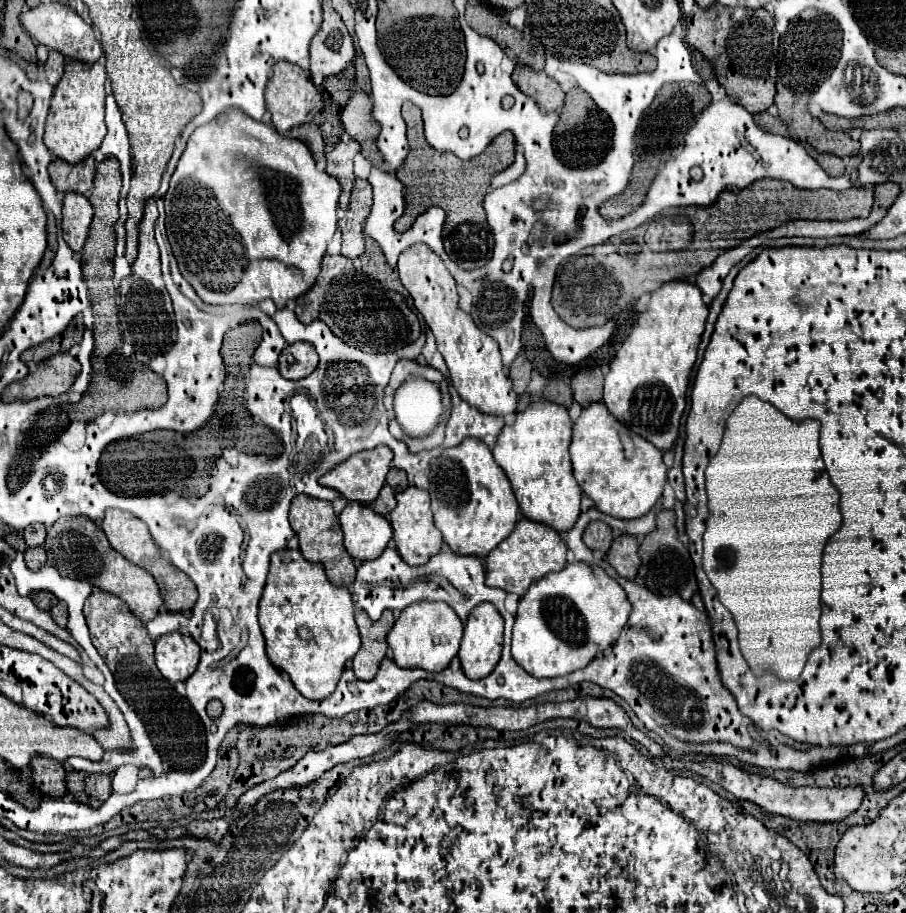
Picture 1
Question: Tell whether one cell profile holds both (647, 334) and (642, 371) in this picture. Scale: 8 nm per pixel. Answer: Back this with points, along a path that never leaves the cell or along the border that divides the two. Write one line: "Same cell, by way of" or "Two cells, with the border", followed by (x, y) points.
Same cell, by way of (652, 359)

